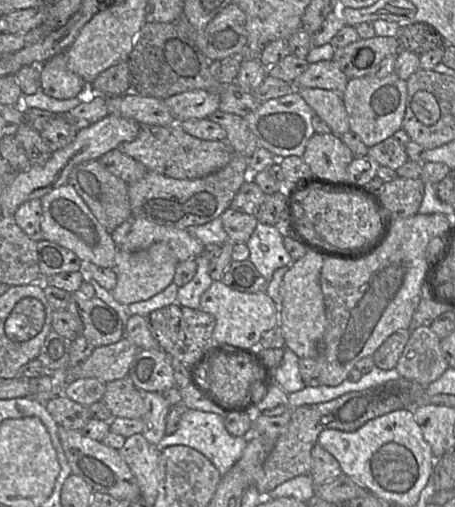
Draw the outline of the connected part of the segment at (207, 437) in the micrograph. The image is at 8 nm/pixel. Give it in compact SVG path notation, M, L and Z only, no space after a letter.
M188 408L181 417L177 431L172 435L166 434L158 447L162 450L174 445L189 446L206 456L223 476L240 459L247 443L248 438L245 436L233 436L226 430L224 416Z

